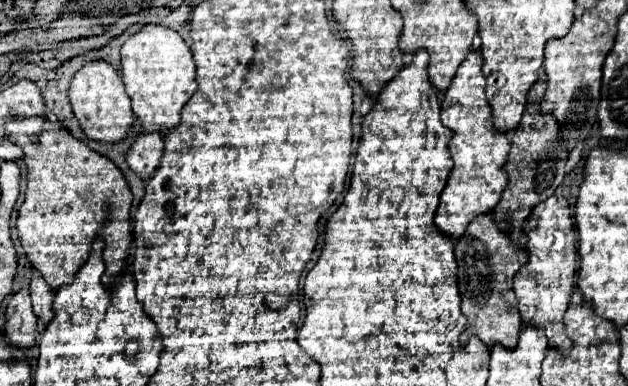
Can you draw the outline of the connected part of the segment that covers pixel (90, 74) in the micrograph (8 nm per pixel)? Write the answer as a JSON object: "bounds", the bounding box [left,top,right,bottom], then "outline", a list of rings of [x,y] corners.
{"bounds":[70,62,134,144],"outline":[[[88,62],[74,76],[70,86],[70,104],[80,128],[90,140],[104,144],[118,144],[128,138],[128,130],[134,124],[134,112],[130,108],[130,98],[124,94],[124,84],[118,72],[108,62]]]}

